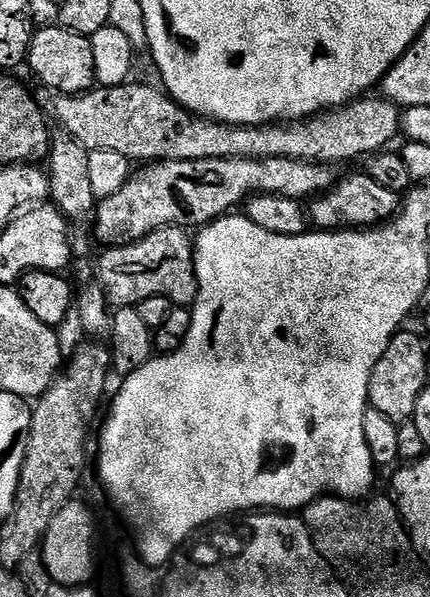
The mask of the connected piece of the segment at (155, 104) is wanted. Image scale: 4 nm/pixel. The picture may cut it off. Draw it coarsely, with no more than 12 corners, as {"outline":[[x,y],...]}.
{"outline":[[134,80],[55,93],[86,150],[134,164],[385,150],[400,110],[381,96],[264,126],[229,126]]}

